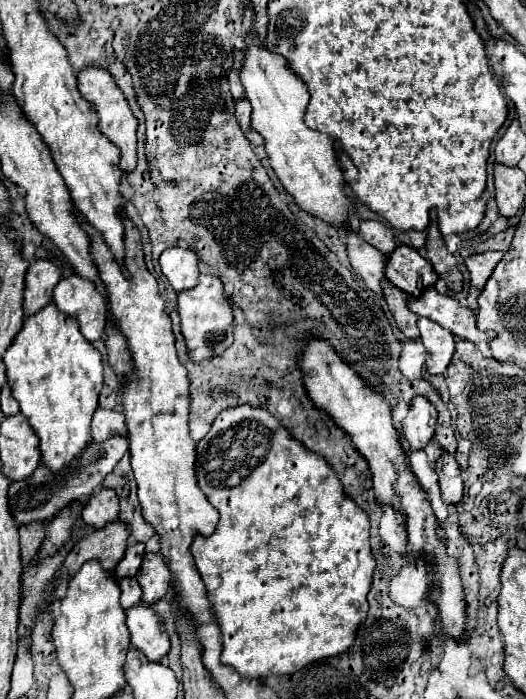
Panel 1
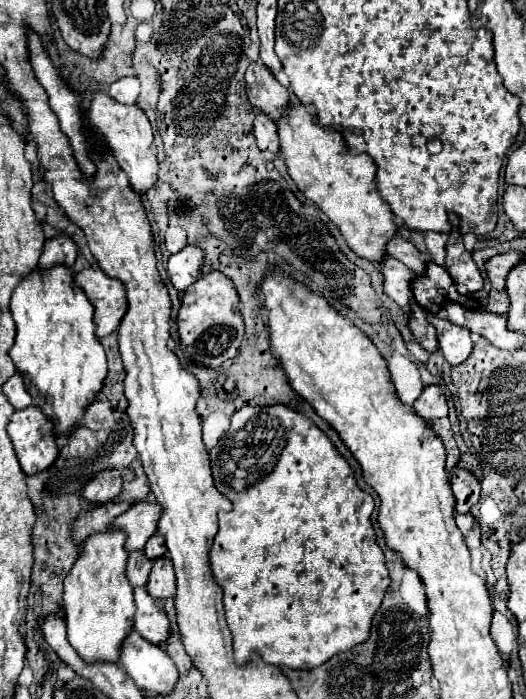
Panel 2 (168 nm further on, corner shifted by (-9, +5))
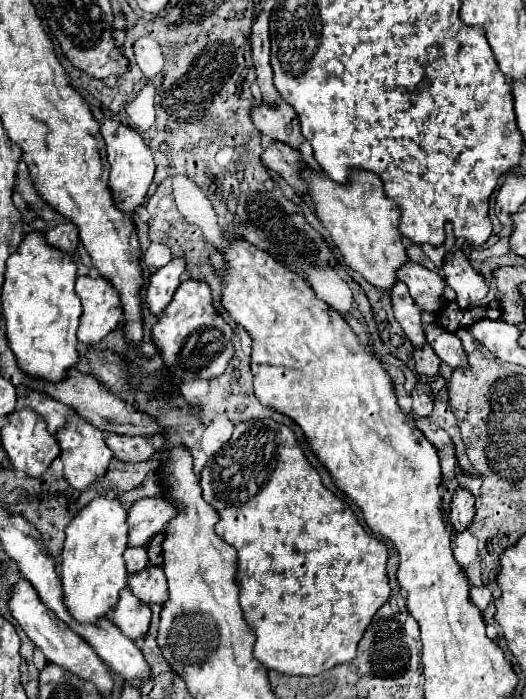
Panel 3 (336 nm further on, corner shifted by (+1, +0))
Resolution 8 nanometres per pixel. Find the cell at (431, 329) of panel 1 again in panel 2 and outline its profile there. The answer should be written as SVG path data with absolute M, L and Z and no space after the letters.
M432 313L428 315L428 321L436 327L440 351L444 353L444 357L450 365L460 365L462 361L466 361L470 357L474 343L470 339L468 329L448 323L448 319L440 319L438 315L432 315Z

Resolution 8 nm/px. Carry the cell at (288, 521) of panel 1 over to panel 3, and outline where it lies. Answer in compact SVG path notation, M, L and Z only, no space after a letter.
M270 418L264 420L250 420L250 422L240 422L234 426L232 438L212 456L208 458L204 470L200 472L200 486L202 486L202 496L210 506L214 506L220 514L220 522L216 524L216 534L228 542L230 546L236 548L238 552L238 586L240 586L240 608L244 612L244 620L256 634L256 644L254 644L254 658L264 664L268 670L276 670L286 676L316 676L336 664L348 662L356 658L356 646L360 638L364 636L366 626L370 624L374 612L388 600L390 596L390 586L388 586L388 576L386 576L386 560L388 560L388 548L382 544L378 538L370 536L364 532L360 526L354 510L338 498L334 492L330 492L322 480L316 468L308 462L304 450L300 448L294 432L278 424Z

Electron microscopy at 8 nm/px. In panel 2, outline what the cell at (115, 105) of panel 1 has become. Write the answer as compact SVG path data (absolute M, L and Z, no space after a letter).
M96 91L92 95L90 107L88 107L88 119L90 119L92 133L108 145L108 149L116 157L118 165L126 171L132 189L136 193L148 191L158 179L158 159L150 151L154 137L152 137L152 127L150 127L146 113L142 109L138 109L136 105L126 107L126 105L114 101L106 91Z

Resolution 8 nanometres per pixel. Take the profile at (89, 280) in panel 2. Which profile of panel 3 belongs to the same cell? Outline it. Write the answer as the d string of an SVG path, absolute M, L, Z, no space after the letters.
M78 276L76 294L82 300L84 310L80 318L78 340L84 344L96 344L120 324L120 294L108 280L90 276Z

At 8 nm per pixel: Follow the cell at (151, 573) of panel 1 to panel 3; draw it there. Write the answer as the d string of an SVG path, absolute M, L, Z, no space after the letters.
M146 566L142 572L128 576L128 586L134 596L146 604L162 604L168 596L166 576L160 566Z

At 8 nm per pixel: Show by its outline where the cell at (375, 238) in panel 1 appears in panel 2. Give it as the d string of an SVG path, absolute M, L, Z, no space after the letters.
M396 235L390 243L388 243L388 255L396 257L398 261L402 261L410 271L414 271L418 277L422 277L426 273L426 261L420 255L420 251L408 243L402 235Z

